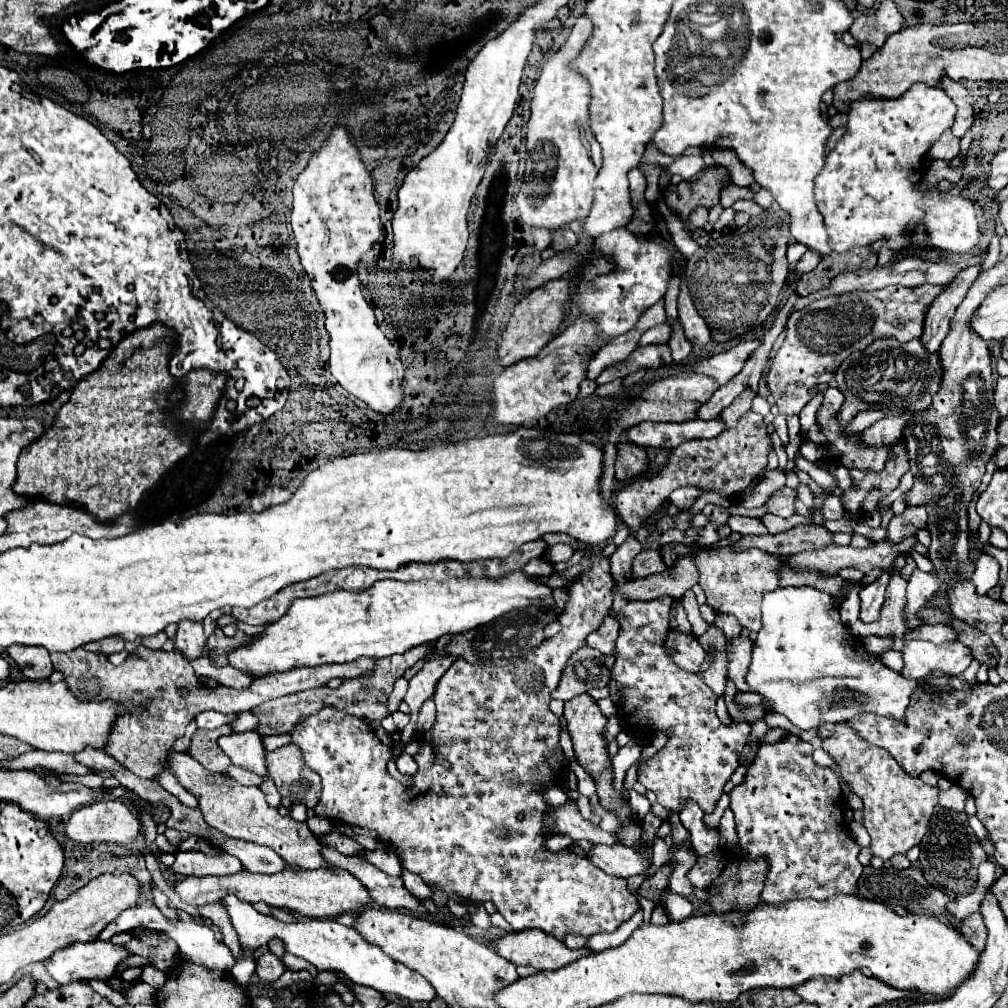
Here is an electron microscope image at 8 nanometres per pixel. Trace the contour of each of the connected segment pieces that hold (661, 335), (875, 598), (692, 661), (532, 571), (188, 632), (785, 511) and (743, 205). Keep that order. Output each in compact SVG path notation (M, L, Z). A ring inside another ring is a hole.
M667 323L658 324L650 330L646 330L640 338L640 346L644 344L662 344L662 342L668 342L668 338L671 336L671 327Z
M884 570L874 582L860 590L860 620L876 622L880 618L880 610L884 604L884 592L888 588L890 574Z
M668 630L664 652L676 662L680 668L688 672L700 672L700 662L704 660L706 652L692 634L684 634L680 630Z
M536 558L531 560L524 566L523 571L529 576L549 577L555 573L553 565L544 558Z
M180 622L178 632L174 638L176 648L180 648L186 656L198 658L202 654L202 648L206 644L206 636L202 632L202 622Z
M790 488L778 490L770 500L768 500L768 512L790 518L794 514L794 492Z
M736 200L732 206L736 212L746 212L746 214L762 214L762 206L758 206L754 200Z

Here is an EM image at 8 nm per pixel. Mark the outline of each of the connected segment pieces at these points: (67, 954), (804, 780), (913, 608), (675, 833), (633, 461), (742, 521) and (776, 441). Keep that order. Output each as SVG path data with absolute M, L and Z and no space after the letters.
M76 942L72 946L66 946L64 950L58 950L52 958L46 962L48 974L62 986L78 980L108 980L114 976L114 970L120 960L128 958L130 954L122 946L114 946L110 942Z
M790 734L778 742L762 742L756 758L748 764L744 782L734 786L730 796L730 810L736 820L738 848L732 852L734 860L766 860L766 880L760 894L762 904L784 904L788 900L828 900L836 894L856 894L856 882L862 874L862 864L858 862L860 846L854 842L850 832L846 832L844 820L844 798L836 774L812 760L812 744Z
M914 570L914 574L910 576L908 582L908 604L906 604L906 624L910 628L918 628L922 626L922 622L916 618L916 612L922 604L926 604L926 598L930 598L936 588L940 588L940 582L944 582L944 574L936 574L936 572L922 572L922 570Z
M670 812L668 814L670 818L668 818L668 822L670 822L670 826L672 826L672 838L674 838L674 846L678 848L680 844L682 844L682 840L688 840L690 838L690 832L682 826L682 822L680 822L680 818L678 818L678 812Z
M618 442L616 448L618 448L618 456L614 468L618 480L630 480L648 468L648 456L644 448L632 442Z
M732 516L732 532L738 532L742 536L750 534L750 536L762 536L766 534L764 524L760 522L760 518L746 518L746 516Z
M773 432L770 435L770 438L771 438L773 445L774 445L774 451L778 457L778 467L781 469L784 469L788 463L788 457L785 452L785 449L782 446L781 440L776 432Z

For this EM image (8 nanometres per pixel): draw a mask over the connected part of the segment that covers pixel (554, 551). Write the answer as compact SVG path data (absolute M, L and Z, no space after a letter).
M554 544L554 546L548 548L546 558L548 558L550 562L566 562L566 560L572 558L572 554L574 554L574 548L572 548L572 546L566 546L566 544Z

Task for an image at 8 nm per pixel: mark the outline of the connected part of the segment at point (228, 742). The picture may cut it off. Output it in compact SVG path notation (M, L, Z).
M232 732L228 736L220 736L218 746L224 750L224 754L228 754L234 766L266 776L266 764L264 764L266 752L256 732Z

